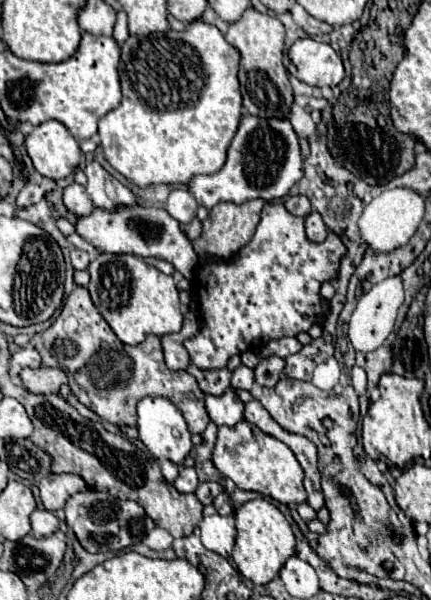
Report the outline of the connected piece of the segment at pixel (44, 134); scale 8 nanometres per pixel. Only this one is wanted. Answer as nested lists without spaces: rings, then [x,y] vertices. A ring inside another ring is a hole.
[[[46,121],[26,137],[24,143],[34,169],[54,181],[72,175],[80,163],[82,151],[78,141],[58,121]]]

